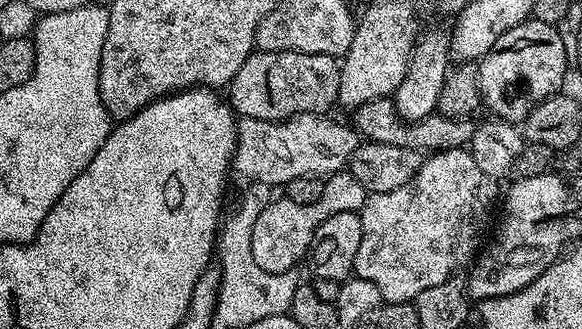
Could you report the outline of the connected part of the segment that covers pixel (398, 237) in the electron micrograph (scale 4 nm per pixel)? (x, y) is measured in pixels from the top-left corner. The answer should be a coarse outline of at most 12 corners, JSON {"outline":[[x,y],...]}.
{"outline":[[430,154],[359,213],[354,276],[414,302],[476,256],[496,182]]}

